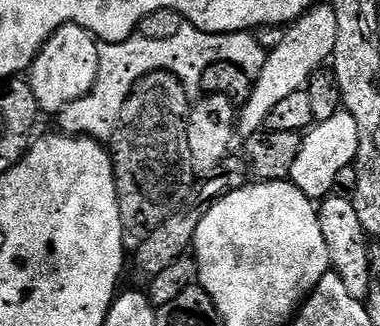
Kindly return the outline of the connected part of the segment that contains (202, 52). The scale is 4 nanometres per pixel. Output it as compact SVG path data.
M187 23L184 24L181 31L177 31L177 35L173 35L169 39L153 39L152 37L139 35L134 39L125 41L100 42L97 47L98 71L95 81L82 97L77 98L73 103L62 106L58 110L58 128L60 132L65 133L67 136L89 136L101 143L110 142L113 131L117 127L117 119L121 115L121 107L125 107L125 99L135 89L135 81L131 79L138 79L145 76L146 73L158 73L160 71L172 73L184 85L195 87L199 84L199 77L205 74L206 68L210 67L211 64L217 64L219 61L227 61L239 68L243 68L249 74L257 75L265 67L268 50L266 48L263 49L262 43L255 37L258 36L251 31L241 33L206 33Z

